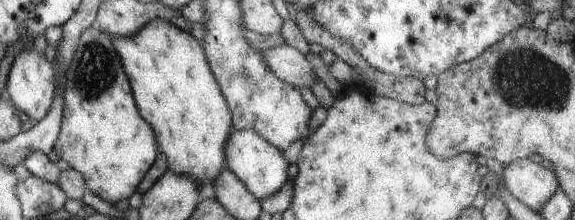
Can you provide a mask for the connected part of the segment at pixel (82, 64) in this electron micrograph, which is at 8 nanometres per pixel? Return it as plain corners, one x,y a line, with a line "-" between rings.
96,24
86,28
79,39
73,60
65,74
64,99
61,132
57,142
53,144
53,152
66,162
69,168
84,176
89,192
113,204
123,198
129,199
153,166
159,146
151,126
145,124
145,120
137,112
131,81
125,72
121,56
113,48
111,35
103,32

